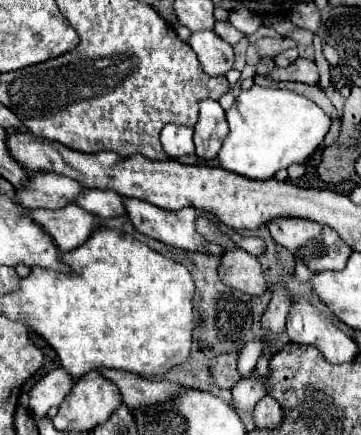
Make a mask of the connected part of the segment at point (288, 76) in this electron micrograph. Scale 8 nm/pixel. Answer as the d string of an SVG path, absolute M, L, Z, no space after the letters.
M301 57L295 63L291 63L287 69L275 67L267 77L273 81L299 81L299 83L307 83L307 85L319 83L319 71L317 71L315 61L301 59Z

